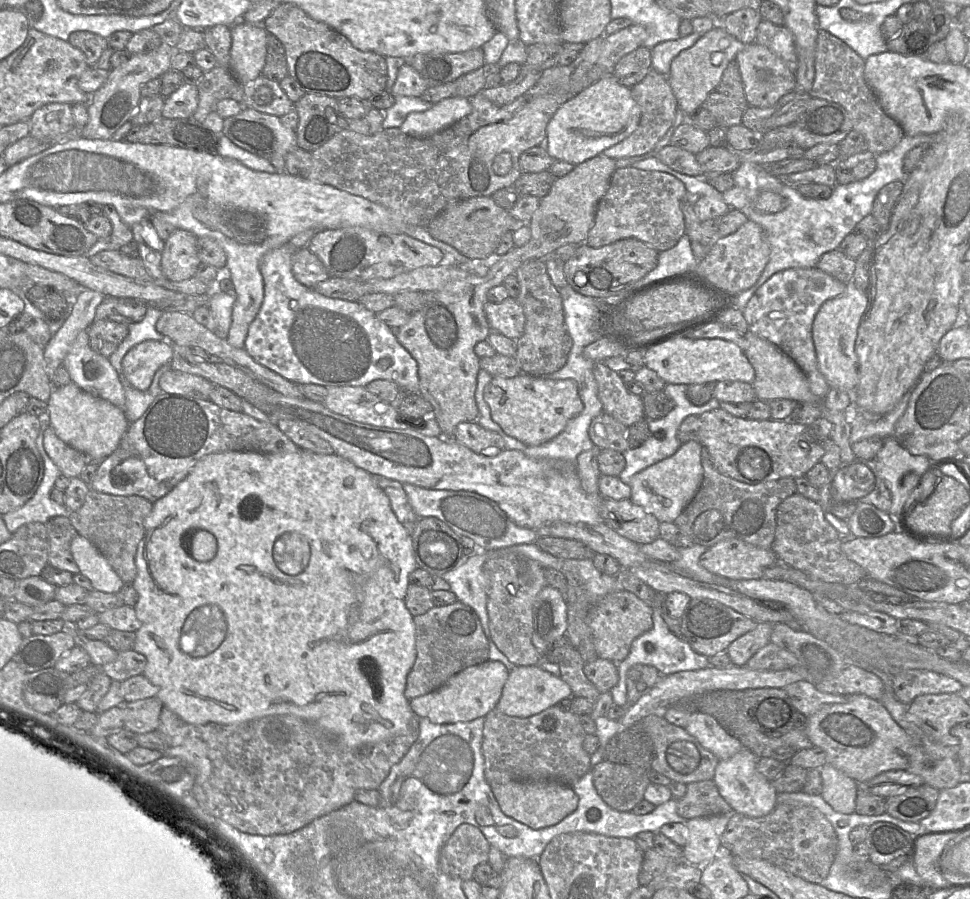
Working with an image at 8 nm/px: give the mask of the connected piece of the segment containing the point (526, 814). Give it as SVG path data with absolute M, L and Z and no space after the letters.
M513 781L507 784L491 784L490 787L506 816L534 830L557 824L571 814L578 805L578 796L573 788L558 782Z

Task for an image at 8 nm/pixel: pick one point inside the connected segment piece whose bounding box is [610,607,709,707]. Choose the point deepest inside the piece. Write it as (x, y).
(659, 647)

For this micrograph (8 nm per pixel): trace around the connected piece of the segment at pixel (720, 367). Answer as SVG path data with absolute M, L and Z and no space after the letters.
M675 338L643 352L644 366L653 370L666 384L702 384L741 381L752 384L755 371L743 350L733 342L720 338Z

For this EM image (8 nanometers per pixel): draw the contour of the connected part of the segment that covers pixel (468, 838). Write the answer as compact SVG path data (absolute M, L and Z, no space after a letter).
M471 824L455 829L440 851L443 872L461 880L473 879L475 868L488 862L490 844L482 832Z

